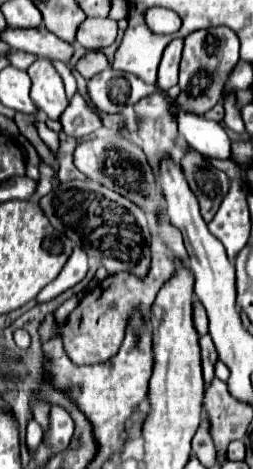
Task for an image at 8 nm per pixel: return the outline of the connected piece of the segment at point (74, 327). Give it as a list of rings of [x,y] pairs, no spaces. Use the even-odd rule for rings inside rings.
[[[153,254],[147,278],[141,280],[133,274],[119,272],[119,274],[113,274],[111,278],[107,278],[97,290],[87,294],[79,302],[79,306],[71,312],[67,324],[61,330],[63,344],[65,344],[69,358],[75,364],[99,364],[99,362],[107,362],[111,356],[115,356],[123,342],[127,318],[133,312],[133,308],[151,306],[159,288],[173,276],[173,272],[175,272],[173,260],[167,254]]]

